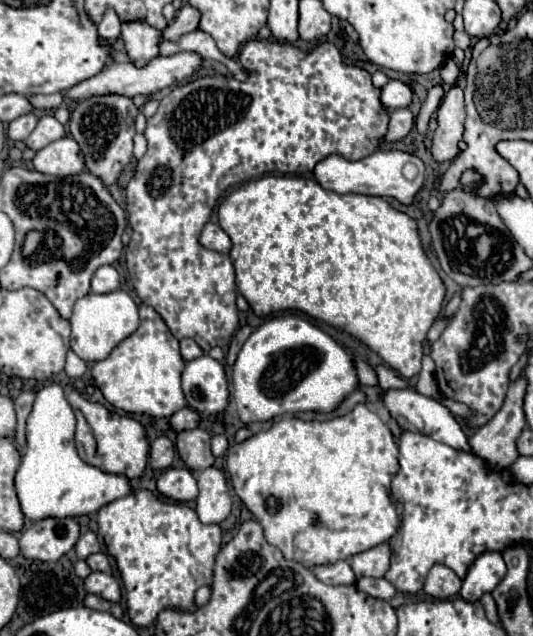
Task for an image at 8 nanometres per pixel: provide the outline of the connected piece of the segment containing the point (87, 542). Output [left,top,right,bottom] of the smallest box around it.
[76,531,100,559]

